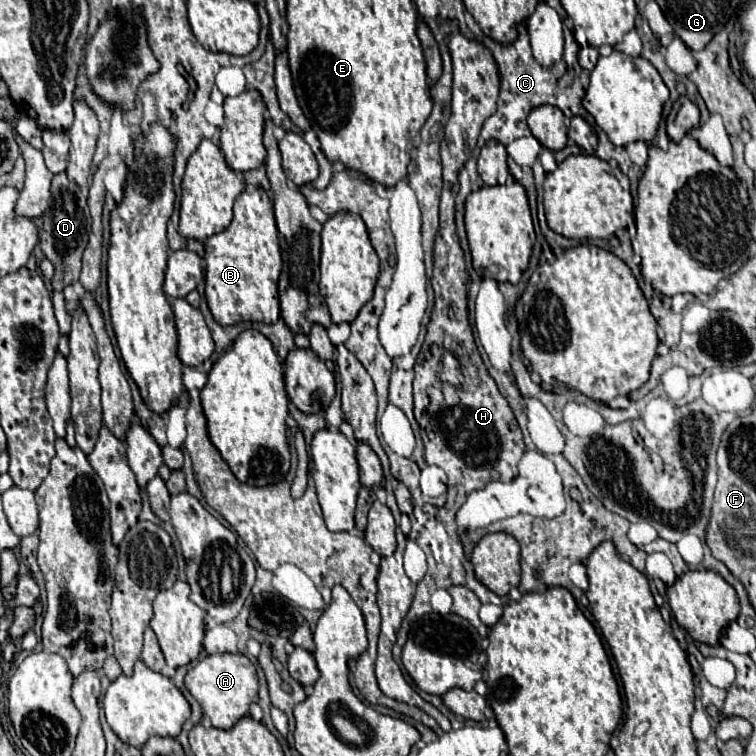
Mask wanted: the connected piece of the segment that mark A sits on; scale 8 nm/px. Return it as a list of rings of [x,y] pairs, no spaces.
[[[211,654],[203,658],[185,676],[185,688],[201,704],[203,714],[219,730],[229,730],[233,724],[249,714],[249,706],[259,700],[259,678],[255,666],[243,654]]]

